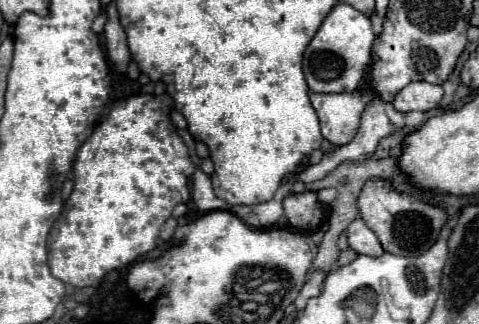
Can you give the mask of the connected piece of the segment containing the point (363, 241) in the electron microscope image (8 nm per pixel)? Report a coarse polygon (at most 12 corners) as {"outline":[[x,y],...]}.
{"outline":[[361,218],[349,224],[347,242],[357,254],[379,258],[383,248]]}

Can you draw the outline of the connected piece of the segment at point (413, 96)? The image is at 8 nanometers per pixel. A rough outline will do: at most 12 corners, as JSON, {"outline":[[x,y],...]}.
{"outline":[[411,82],[395,96],[399,112],[433,110],[441,86]]}

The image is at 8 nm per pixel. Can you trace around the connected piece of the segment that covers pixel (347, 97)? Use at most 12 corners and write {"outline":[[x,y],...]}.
{"outline":[[371,92],[313,94],[323,138],[341,146]]}

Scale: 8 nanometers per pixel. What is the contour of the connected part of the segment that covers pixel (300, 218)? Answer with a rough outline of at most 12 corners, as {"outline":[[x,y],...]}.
{"outline":[[315,192],[289,194],[283,208],[297,230],[315,230],[323,208]]}

